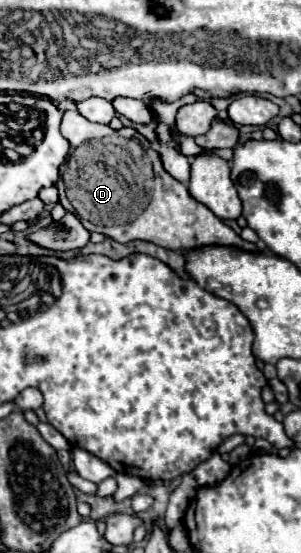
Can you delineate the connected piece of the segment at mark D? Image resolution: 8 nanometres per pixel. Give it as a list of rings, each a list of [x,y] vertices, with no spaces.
[[[115,135],[115,139],[119,139],[119,143],[93,139],[91,143],[83,143],[83,147],[69,151],[65,165],[61,167],[61,178],[56,183],[61,205],[68,212],[77,213],[81,221],[89,221],[83,223],[89,231],[99,231],[119,243],[135,239],[151,241],[171,251],[191,251],[195,247],[207,247],[207,243],[231,243],[231,247],[259,251],[255,243],[243,241],[203,203],[193,199],[187,185],[179,181],[173,183],[165,171],[155,173],[151,163],[143,159],[147,153],[137,141],[119,135]]]

